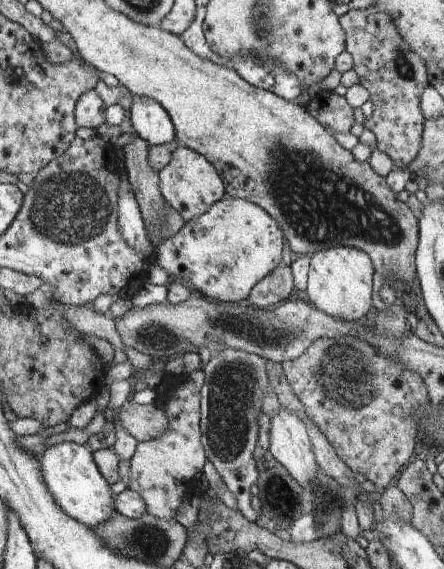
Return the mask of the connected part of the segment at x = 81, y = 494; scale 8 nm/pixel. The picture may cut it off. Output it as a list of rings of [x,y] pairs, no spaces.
[[[53,440],[46,452],[38,457],[42,464],[42,474],[45,475],[50,494],[61,504],[62,510],[70,517],[87,526],[102,526],[110,522],[110,518],[120,516],[117,508],[117,495],[112,494],[106,478],[100,474],[92,452],[83,445],[74,442],[58,443]]]

